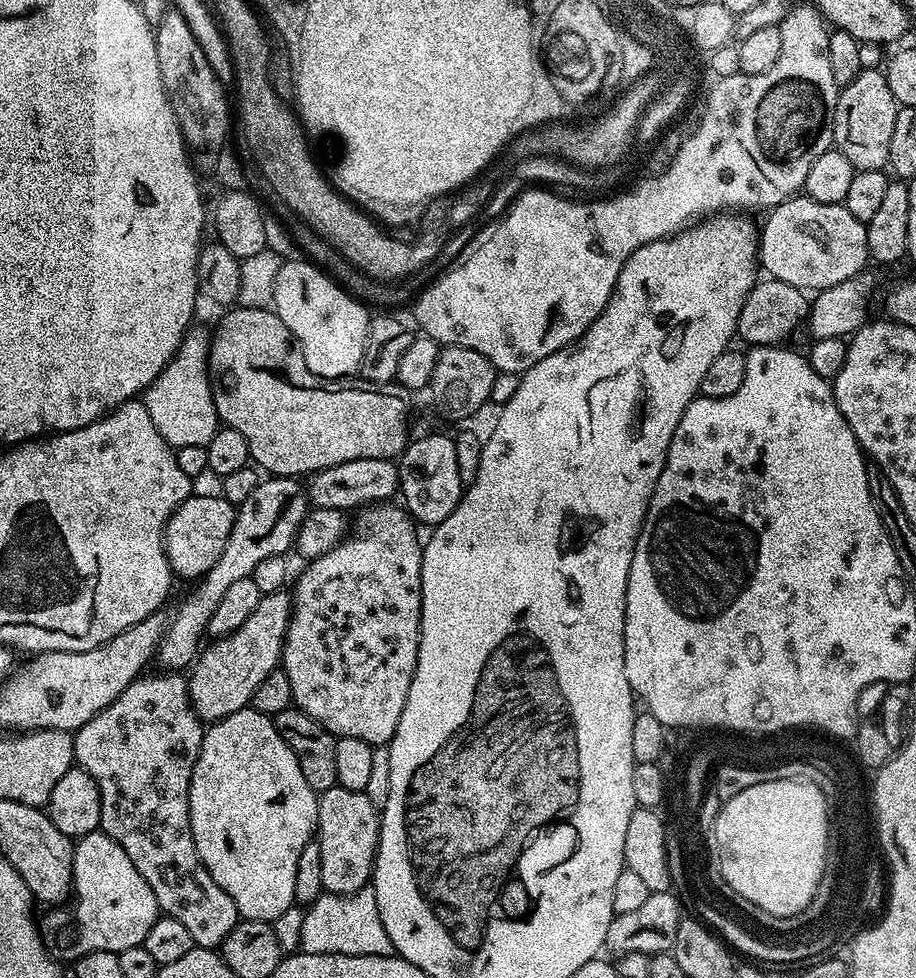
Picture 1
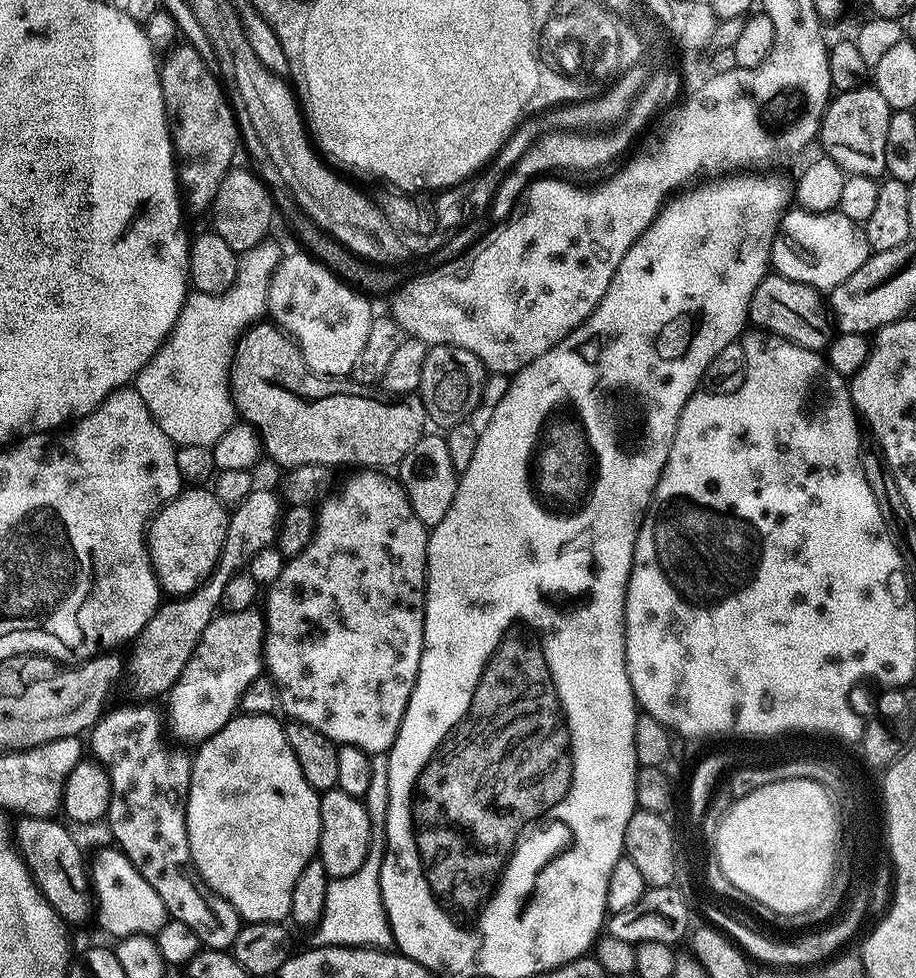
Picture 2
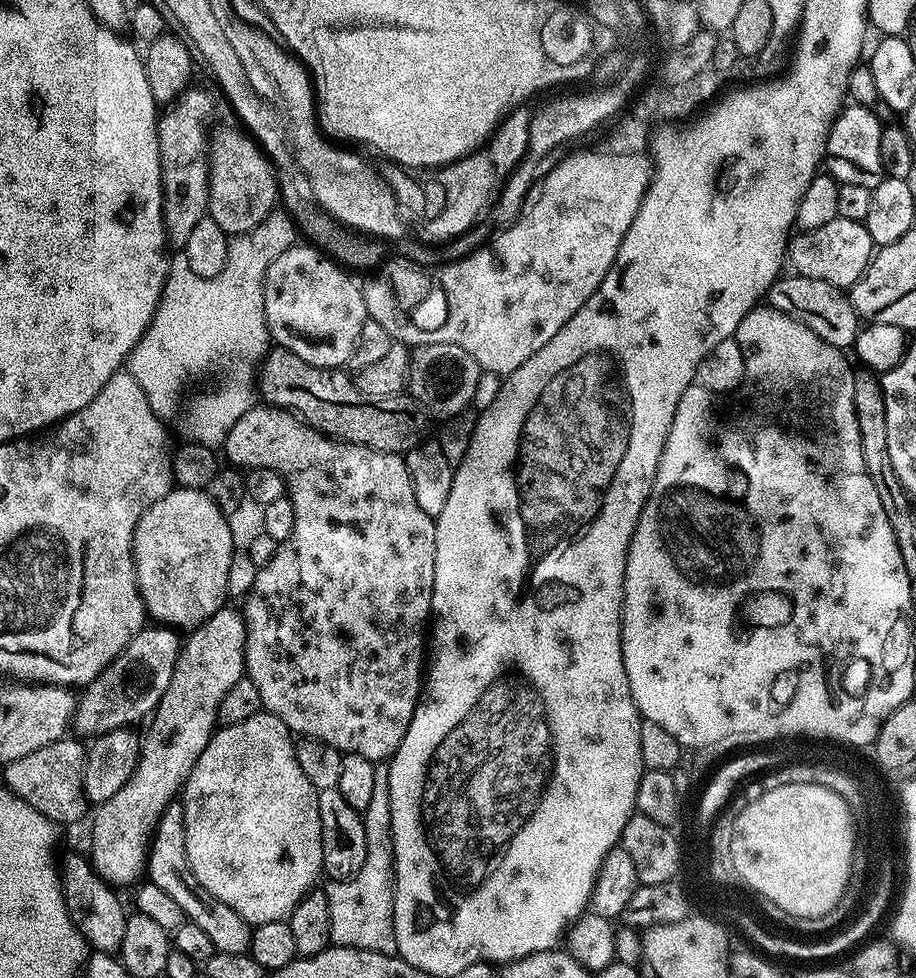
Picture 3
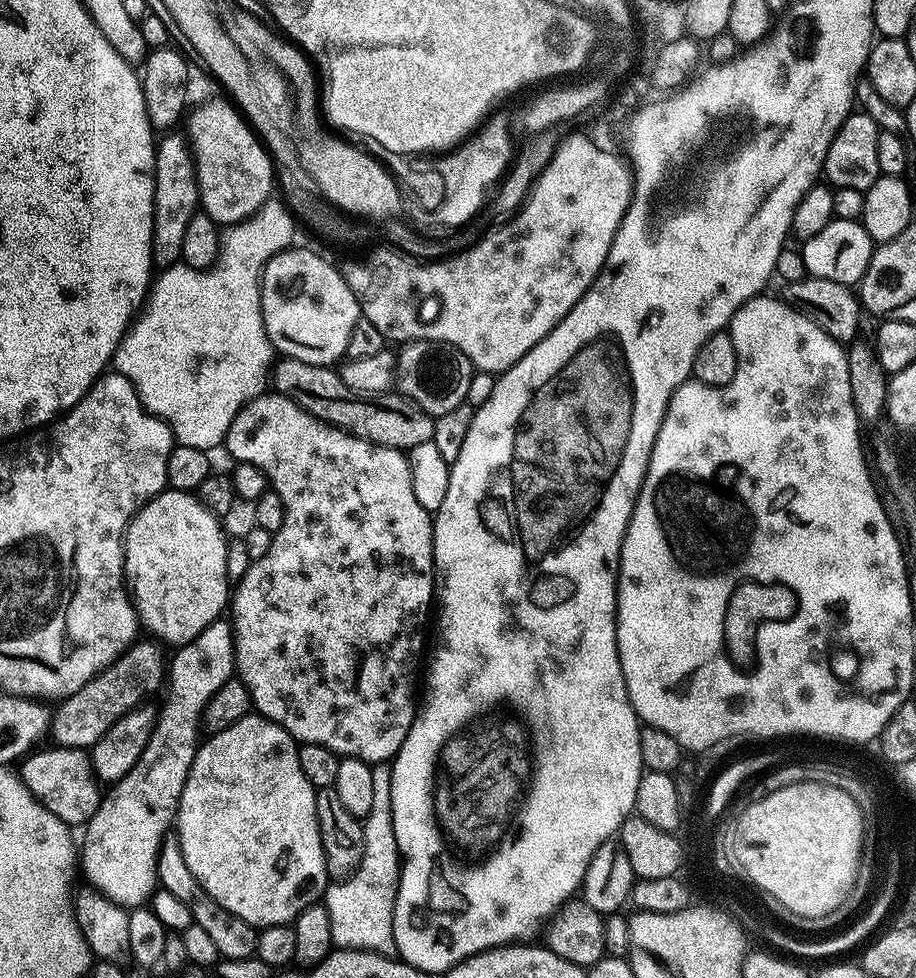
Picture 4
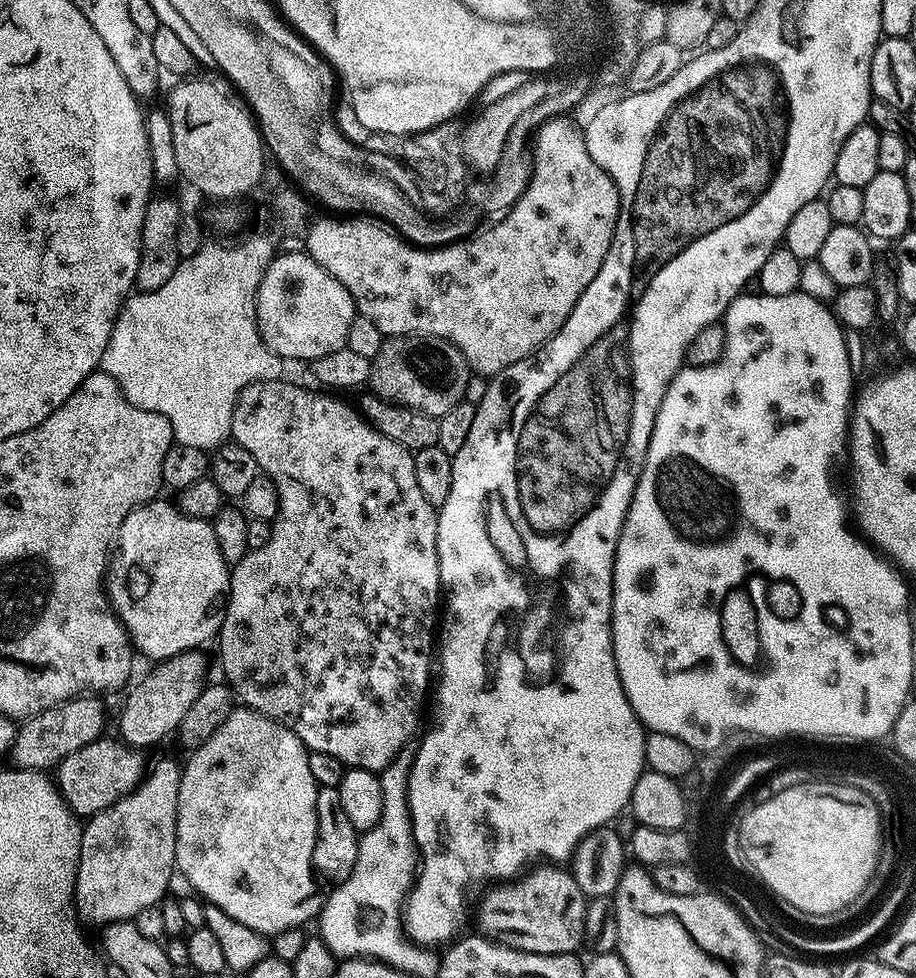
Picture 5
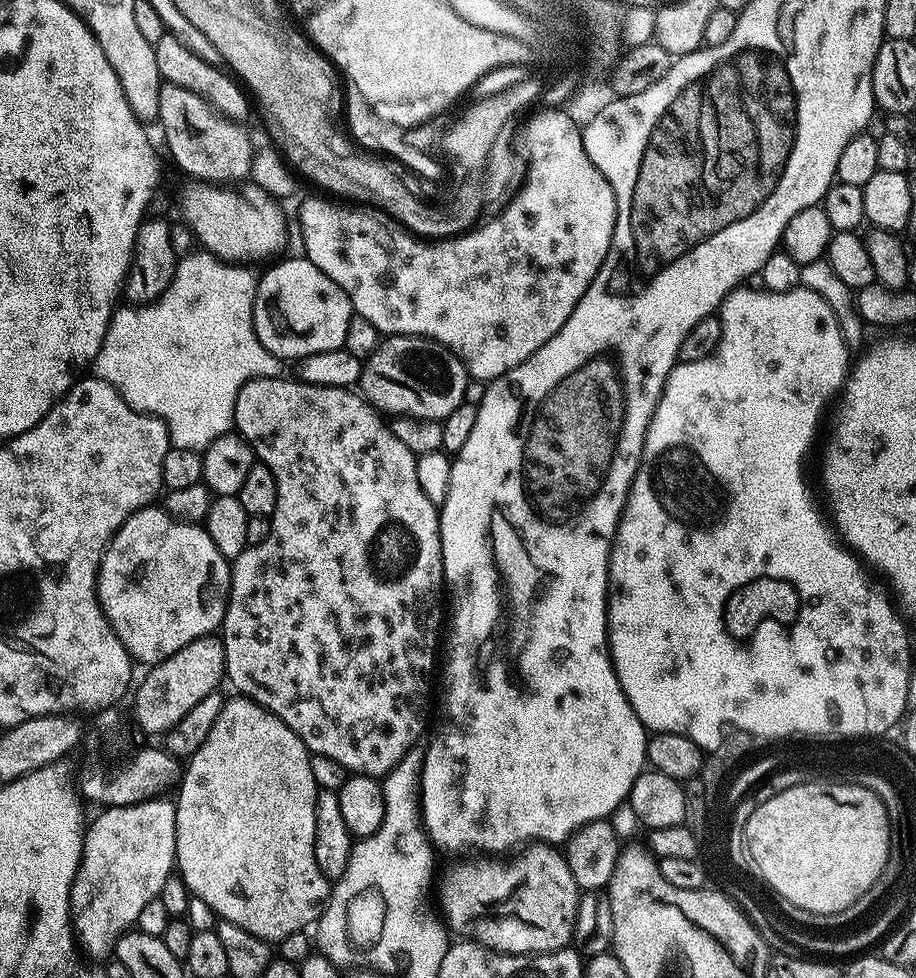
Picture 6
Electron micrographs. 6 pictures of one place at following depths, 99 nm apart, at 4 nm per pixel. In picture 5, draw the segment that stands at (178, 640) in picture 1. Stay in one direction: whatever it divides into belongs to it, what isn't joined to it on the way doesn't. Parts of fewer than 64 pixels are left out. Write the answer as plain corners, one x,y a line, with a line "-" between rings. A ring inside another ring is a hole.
81,694
75,700
55,704
37,716
27,717
19,725
14,745
14,757
21,769
48,770
70,754
85,748
90,742
101,739
104,728
104,704
92,694

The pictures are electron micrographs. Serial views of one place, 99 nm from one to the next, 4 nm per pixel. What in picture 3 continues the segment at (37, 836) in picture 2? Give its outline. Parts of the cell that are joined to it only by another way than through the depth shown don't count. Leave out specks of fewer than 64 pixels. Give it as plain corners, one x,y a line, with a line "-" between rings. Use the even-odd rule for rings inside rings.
76,852
66,853
64,861
61,864
59,861
58,877
66,910
84,939
97,952
115,953
122,942
126,911
124,912
119,900
112,893
113,885
99,876
87,855
79,856

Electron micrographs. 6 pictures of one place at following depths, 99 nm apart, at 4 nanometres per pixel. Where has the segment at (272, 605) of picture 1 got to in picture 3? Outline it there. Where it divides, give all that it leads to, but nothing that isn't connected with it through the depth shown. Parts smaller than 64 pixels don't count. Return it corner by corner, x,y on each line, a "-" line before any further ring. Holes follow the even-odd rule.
221,606
217,612
206,622
202,622
187,633
186,639
181,643
178,662
174,666
174,678
170,678
170,686
166,686
166,694
158,702
156,711
147,721
148,733
140,744
140,758
136,762
136,770
124,783
122,790
114,794
105,804
95,809
96,817
92,820
92,852
90,851
90,863
103,880
109,883
139,881
146,872
146,859
148,851
148,836
153,824
161,813
173,801
172,796
181,791
188,775
194,770
202,750
210,742
212,733
218,727
216,715
230,686
234,682
245,679
244,651
248,641
248,625
241,613
229,606

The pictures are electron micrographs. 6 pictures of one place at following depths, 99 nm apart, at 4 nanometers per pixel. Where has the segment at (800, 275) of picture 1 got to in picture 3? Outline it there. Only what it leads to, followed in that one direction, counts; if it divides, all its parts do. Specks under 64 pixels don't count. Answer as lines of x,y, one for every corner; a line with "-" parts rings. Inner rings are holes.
839,218
809,232
797,231
791,237
786,253
787,259
796,267
793,269
799,275
830,282
841,290
851,289
852,283
868,268
873,255
874,245
863,224

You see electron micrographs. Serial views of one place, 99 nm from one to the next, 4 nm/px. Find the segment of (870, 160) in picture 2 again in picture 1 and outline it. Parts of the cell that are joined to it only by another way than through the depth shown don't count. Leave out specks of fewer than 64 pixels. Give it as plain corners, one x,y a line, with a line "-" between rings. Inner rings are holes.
879,67
863,69
853,81
839,89
832,119
832,142
835,151
850,158
857,172
888,168
897,107
894,94
890,94
890,86

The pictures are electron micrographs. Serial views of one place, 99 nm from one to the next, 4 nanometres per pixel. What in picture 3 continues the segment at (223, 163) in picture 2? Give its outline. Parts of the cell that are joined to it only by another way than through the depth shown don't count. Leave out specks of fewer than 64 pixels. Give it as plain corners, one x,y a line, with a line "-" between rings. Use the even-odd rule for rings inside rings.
188,86
163,109
156,126
158,150
160,151
160,185
164,191
163,218
165,235
169,245
182,250
190,233
208,213
208,157
210,155
210,132
208,123
212,120
212,96
200,88

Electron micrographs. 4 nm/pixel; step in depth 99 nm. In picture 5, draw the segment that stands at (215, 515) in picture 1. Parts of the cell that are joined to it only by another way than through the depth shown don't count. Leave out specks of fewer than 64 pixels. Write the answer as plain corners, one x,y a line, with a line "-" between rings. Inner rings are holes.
165,498
151,500
149,504
139,504
135,510
122,522
120,535
116,537
114,551
110,556
110,567
106,573
106,591
112,602
112,609
119,617
121,624
128,631
128,638
132,642
133,649
144,656
149,656
152,662
168,660
171,656
177,656
183,652
191,652
199,649
199,644
204,644
208,639
215,637
224,624
224,614
228,610
228,585
230,583
230,566
222,558
222,550
218,550
218,538
214,534
211,523
198,518
190,518
180,511
175,503
172,504

